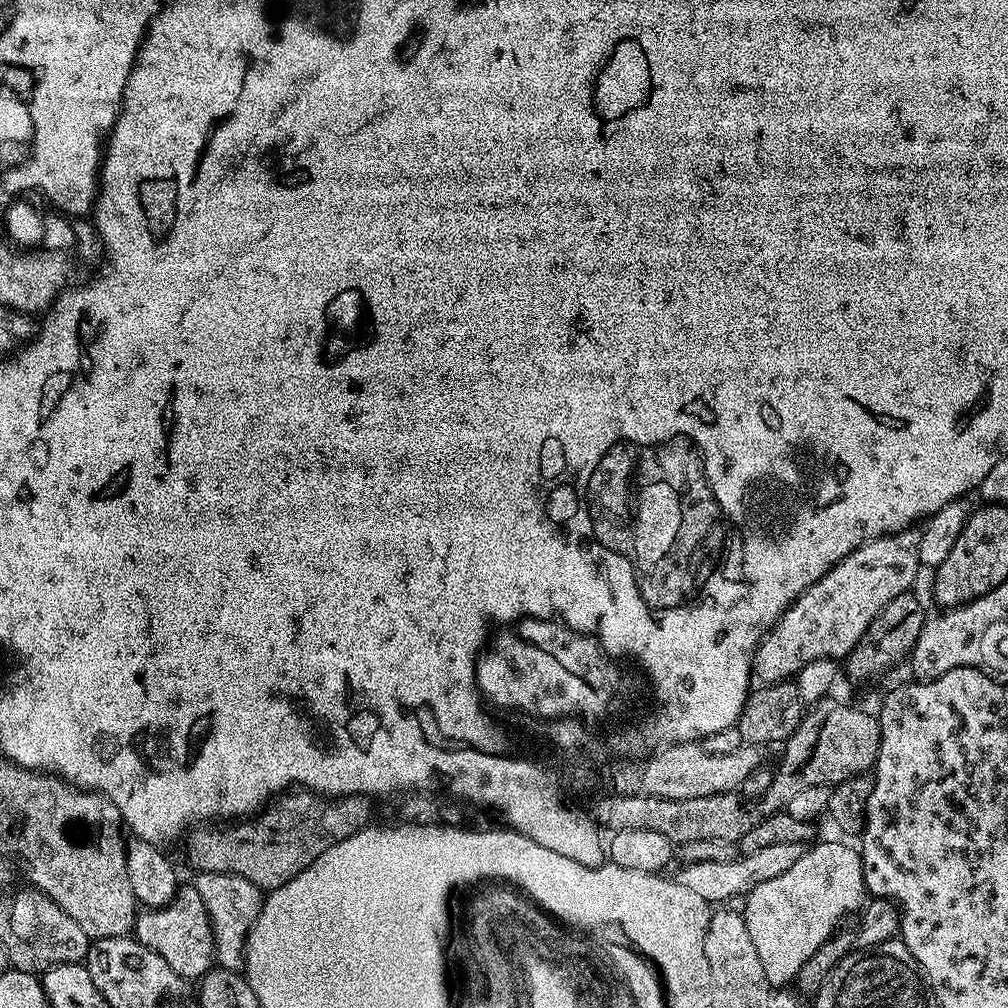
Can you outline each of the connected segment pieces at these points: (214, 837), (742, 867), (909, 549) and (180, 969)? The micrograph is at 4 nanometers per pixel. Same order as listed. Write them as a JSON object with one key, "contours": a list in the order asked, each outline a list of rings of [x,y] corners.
{"contours":[[[[292,790],[273,799],[255,819],[228,822],[223,826],[193,827],[187,833],[188,845],[184,852],[188,855],[189,866],[196,872],[229,872],[254,882],[254,886],[262,890],[281,888],[286,886],[286,882],[302,874],[302,870],[306,870],[306,866],[315,862],[329,846],[350,838],[361,828],[369,827],[372,804],[373,801],[366,796],[342,796],[327,800],[307,790]]],[[[778,843],[766,846],[765,849],[737,855],[736,859],[730,862],[684,864],[681,872],[675,873],[674,878],[682,886],[686,886],[686,890],[699,894],[706,901],[732,902],[735,896],[747,897],[748,893],[754,890],[754,886],[762,886],[762,882],[768,882],[783,871],[790,870],[790,866],[794,866],[794,863],[802,858],[805,850],[806,846],[802,843]]],[[[915,527],[894,532],[890,536],[879,536],[862,547],[856,548],[846,558],[842,558],[818,582],[814,582],[792,605],[780,615],[768,633],[756,647],[756,657],[752,660],[752,671],[761,685],[782,684],[791,681],[806,666],[806,662],[819,660],[843,661],[857,642],[865,634],[874,618],[892,598],[909,591],[915,585],[916,575],[921,568],[919,546],[921,533]]],[[[194,886],[176,889],[176,897],[161,908],[144,908],[136,917],[134,939],[142,946],[154,950],[170,965],[170,970],[186,982],[199,981],[200,977],[212,971],[216,958],[214,930],[210,914],[206,914],[206,902]]]]}

